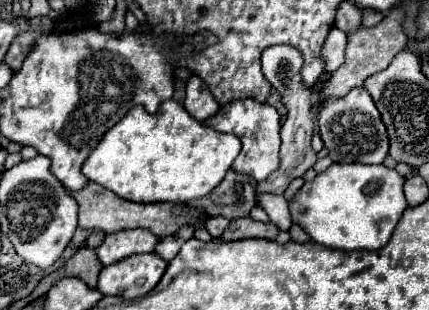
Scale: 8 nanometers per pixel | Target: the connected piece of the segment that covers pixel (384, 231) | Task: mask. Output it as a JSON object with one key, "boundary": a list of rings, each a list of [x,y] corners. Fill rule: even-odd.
{"boundary":[[[332,163],[314,181],[304,183],[294,201],[290,201],[292,221],[320,245],[344,251],[378,251],[390,241],[396,223],[408,207],[402,191],[404,181],[396,169],[384,165]]]}

